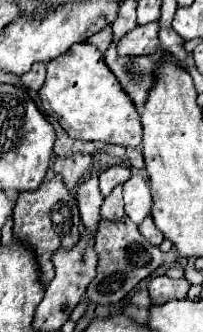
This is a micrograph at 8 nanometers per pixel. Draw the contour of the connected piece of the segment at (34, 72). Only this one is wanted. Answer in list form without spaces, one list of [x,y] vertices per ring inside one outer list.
[[[43,62],[41,64],[33,64],[33,68],[25,76],[21,76],[23,86],[29,88],[29,90],[39,90],[43,80],[45,80],[45,64]]]

